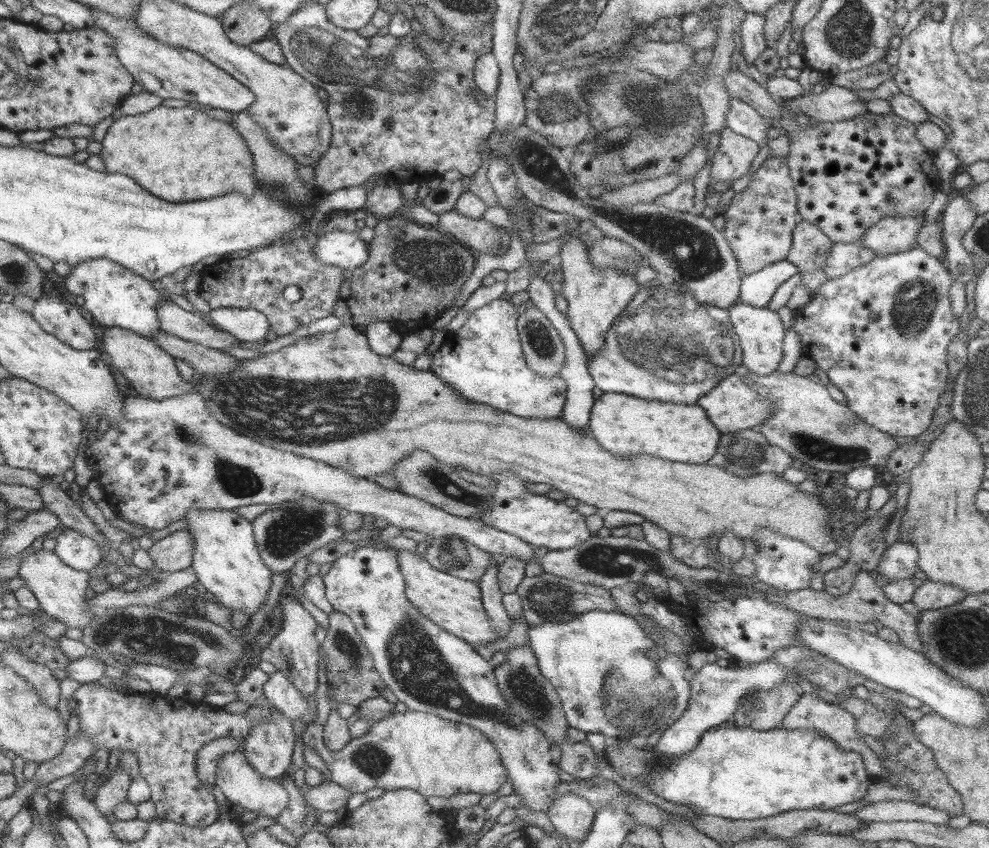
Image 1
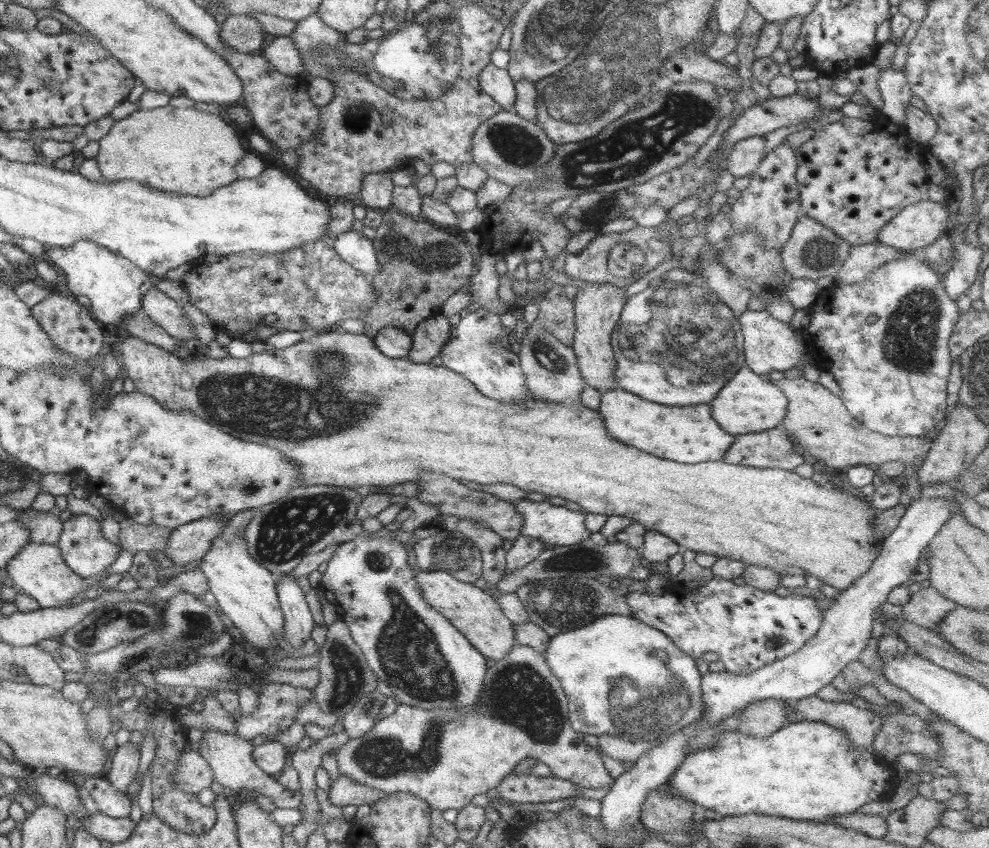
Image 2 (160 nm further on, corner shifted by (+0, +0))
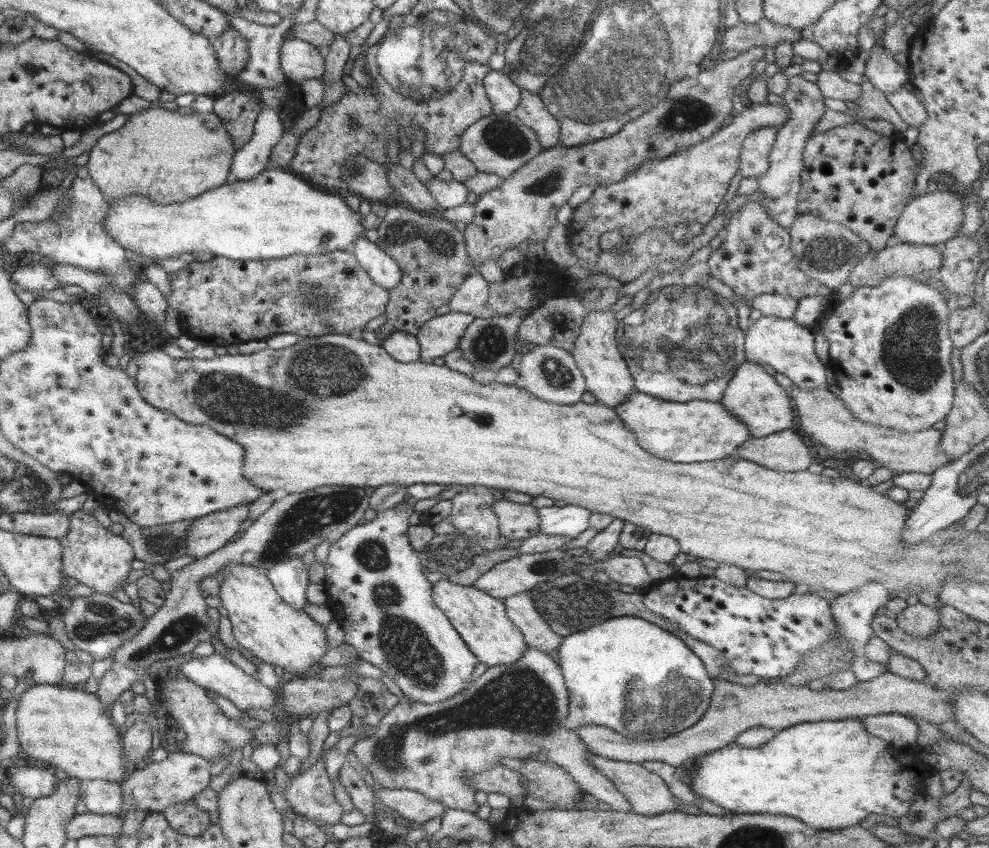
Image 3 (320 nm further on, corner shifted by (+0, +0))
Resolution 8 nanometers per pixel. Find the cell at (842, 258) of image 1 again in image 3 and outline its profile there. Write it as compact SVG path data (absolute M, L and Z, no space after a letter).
M898 242L887 244L880 251L871 249L863 256L851 270L849 282L854 287L878 286L885 278L895 274L905 274L906 276L920 277L922 272L939 270L943 263L943 256L940 246L932 245L913 245Z

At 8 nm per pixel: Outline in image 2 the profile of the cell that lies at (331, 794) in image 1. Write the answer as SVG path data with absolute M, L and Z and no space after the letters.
M340 775L333 781L328 793L328 798L334 806L360 806L361 804L372 805L381 798L387 796L383 790L378 790L363 784L347 776Z

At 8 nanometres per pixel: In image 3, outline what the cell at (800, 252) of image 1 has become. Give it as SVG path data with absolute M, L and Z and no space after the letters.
M804 209L795 217L789 228L791 247L798 259L799 268L814 280L828 286L833 292L842 284L849 282L853 266L871 251L866 239L839 222L830 222Z

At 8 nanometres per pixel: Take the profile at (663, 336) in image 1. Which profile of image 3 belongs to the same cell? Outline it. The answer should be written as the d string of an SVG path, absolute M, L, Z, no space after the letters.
M681 282L662 287L657 293L650 293L644 322L638 326L624 324L617 326L616 339L622 358L632 373L634 390L648 396L672 402L710 400L720 403L726 384L734 376L735 370L747 360L745 355L745 333L739 327L737 308L722 295L704 286L688 286Z

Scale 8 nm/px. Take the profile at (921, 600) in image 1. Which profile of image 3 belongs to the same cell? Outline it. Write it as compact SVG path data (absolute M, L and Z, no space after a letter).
M920 601L907 607L894 617L895 621L906 634L927 638L934 634L939 628L940 602L934 606L924 605Z

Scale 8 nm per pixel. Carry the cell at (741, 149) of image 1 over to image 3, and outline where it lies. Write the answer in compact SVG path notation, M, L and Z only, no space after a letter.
M767 126L749 132L743 140L739 170L744 178L762 176L769 169L769 154L777 137L778 126Z

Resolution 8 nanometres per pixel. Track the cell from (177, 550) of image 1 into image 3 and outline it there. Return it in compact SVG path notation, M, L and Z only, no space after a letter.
M242 503L192 520L190 529L186 533L187 554L194 556L196 559L205 557L207 554L218 550L218 548L222 548L234 535L239 535L240 525L248 519L249 505Z

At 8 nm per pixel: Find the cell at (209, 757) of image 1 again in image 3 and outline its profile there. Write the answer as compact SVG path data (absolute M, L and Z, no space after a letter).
M184 750L168 752L166 759L161 762L152 761L145 766L139 765L121 783L123 803L116 816L124 818L125 813L132 808L146 812L162 812L177 802L192 800L211 784L213 777L210 775L210 768L210 761Z

